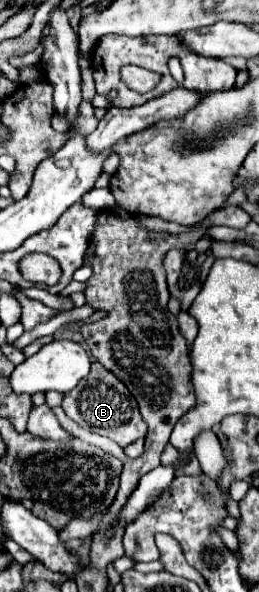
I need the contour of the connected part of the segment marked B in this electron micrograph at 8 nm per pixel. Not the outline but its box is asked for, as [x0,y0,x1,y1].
[62,363,146,447]

